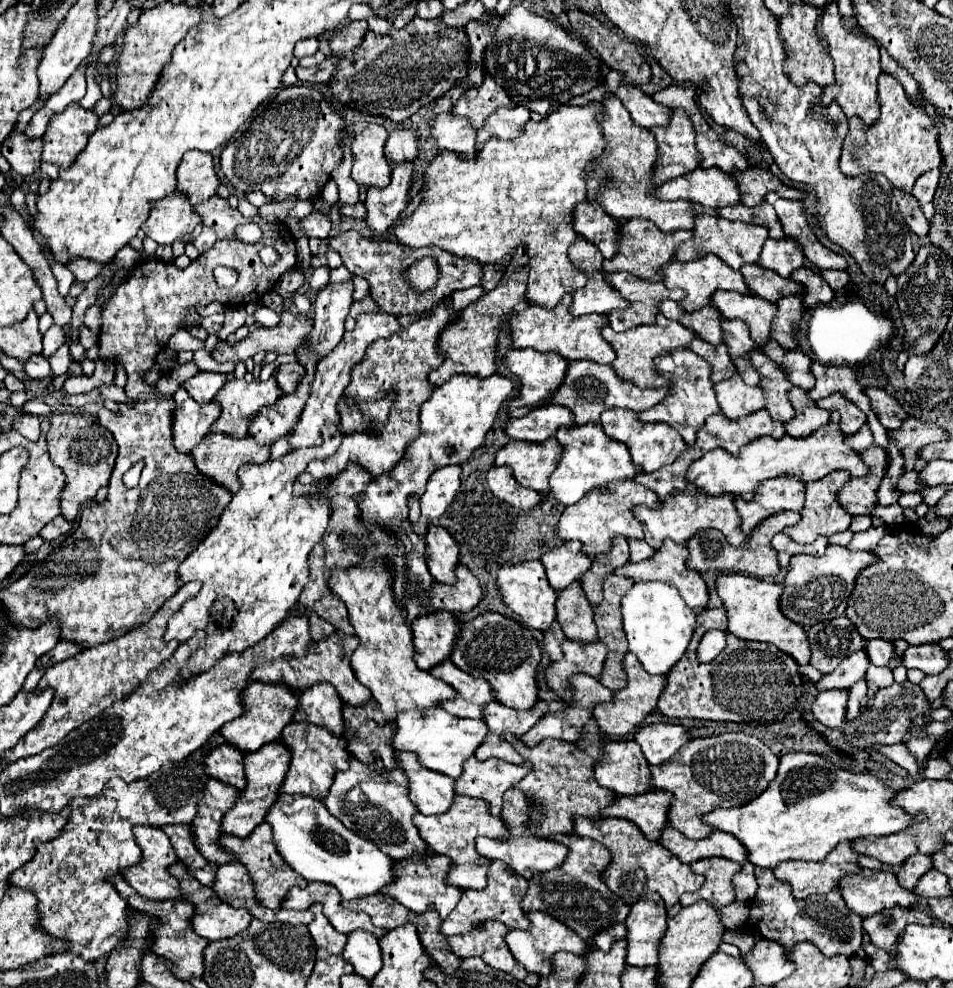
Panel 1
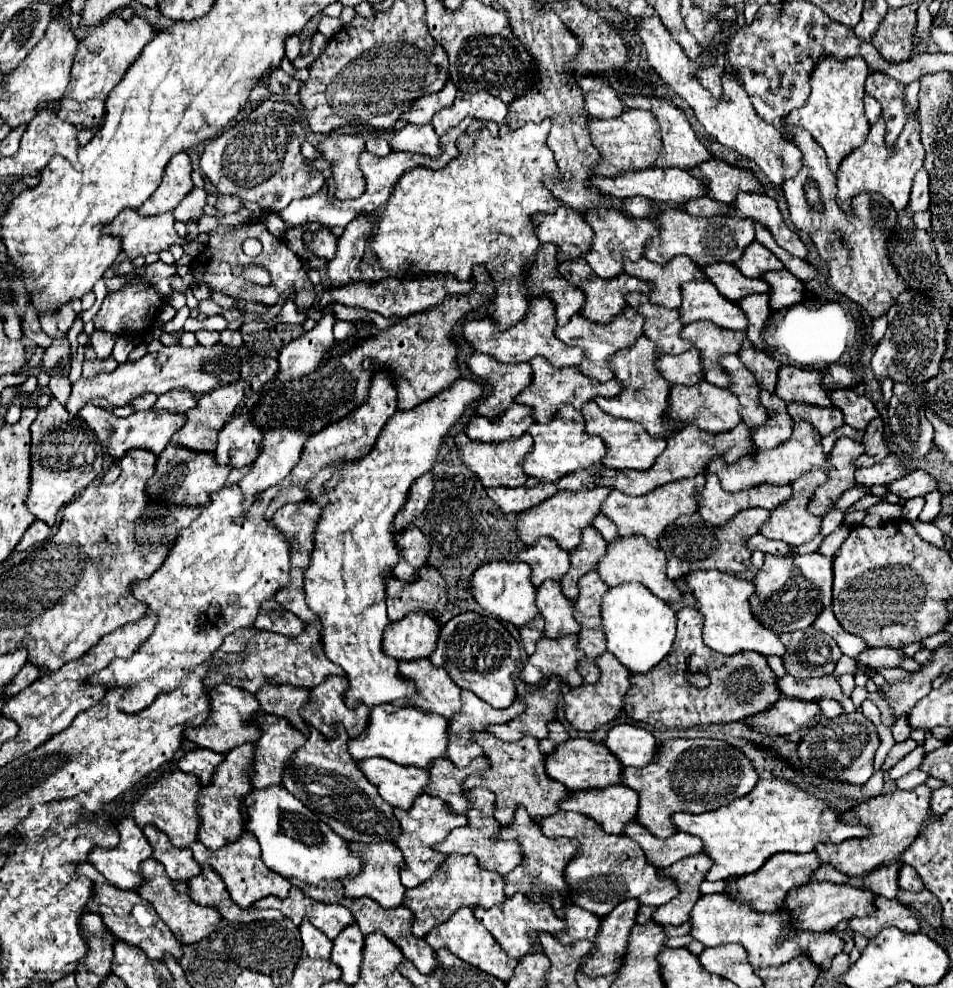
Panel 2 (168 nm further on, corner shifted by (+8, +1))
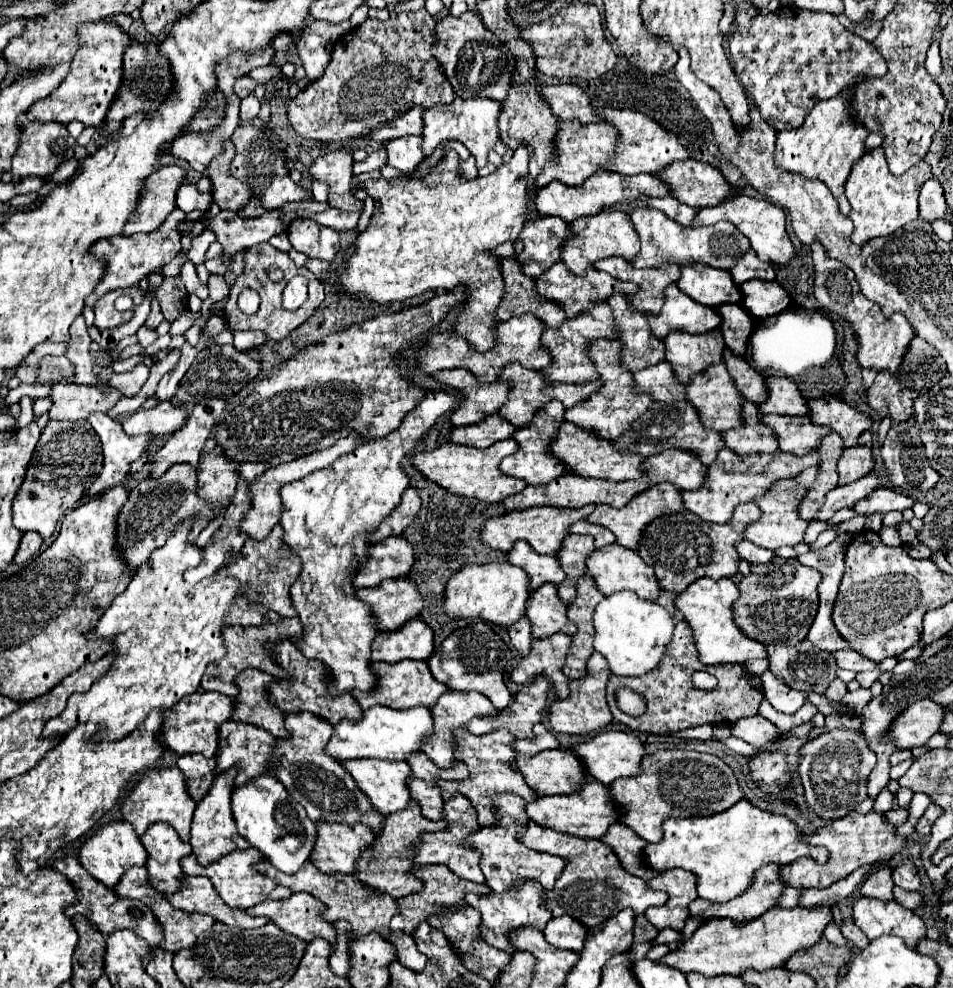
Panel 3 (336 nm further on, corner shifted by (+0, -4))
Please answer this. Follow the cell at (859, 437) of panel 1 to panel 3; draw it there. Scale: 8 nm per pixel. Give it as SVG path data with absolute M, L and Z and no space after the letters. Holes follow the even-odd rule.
M730 448L720 450L716 462L710 464L708 468L708 482L700 490L686 490L682 492L684 506L686 510L694 512L706 522L714 524L724 524L732 518L734 508L744 502L754 502L754 498L764 496L770 486L778 480L786 478L796 478L804 468L816 466L820 462L820 452L812 450L806 456L796 456L796 454L750 454L750 456L740 456Z

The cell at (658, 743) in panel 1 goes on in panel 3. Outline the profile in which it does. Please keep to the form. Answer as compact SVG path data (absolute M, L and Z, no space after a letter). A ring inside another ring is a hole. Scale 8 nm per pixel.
M602 732L596 738L580 746L574 746L572 750L588 766L590 776L606 786L610 786L616 778L622 778L622 776L638 776L642 772L642 758L646 756L644 742L634 734L626 734L626 732Z

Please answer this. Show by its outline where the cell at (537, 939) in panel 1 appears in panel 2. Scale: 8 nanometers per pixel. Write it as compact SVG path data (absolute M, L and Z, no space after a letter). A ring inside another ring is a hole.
M514 893L514 897L508 897L504 901L504 905L494 905L492 909L474 909L476 919L492 933L492 937L498 941L498 945L514 959L520 959L522 955L536 953L540 951L540 943L538 943L538 931L558 931L564 927L564 921L560 921L554 915L554 909L546 903L534 903L528 901L528 897L524 897L522 893Z

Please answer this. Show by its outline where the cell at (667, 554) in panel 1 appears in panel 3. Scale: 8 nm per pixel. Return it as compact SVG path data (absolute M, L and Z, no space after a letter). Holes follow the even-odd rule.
M614 542L610 546L594 550L594 554L588 558L586 566L588 566L588 574L596 580L596 586L598 586L598 590L604 596L610 596L610 594L620 592L620 590L632 590L632 592L636 592L644 600L652 600L654 602L658 598L658 592L660 592L658 578L654 576L652 566L648 566L640 558L640 554L636 550L624 548L624 546L620 546L620 544Z

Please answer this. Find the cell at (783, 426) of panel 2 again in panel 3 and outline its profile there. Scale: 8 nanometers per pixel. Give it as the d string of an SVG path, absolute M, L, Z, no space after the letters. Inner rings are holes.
M744 402L744 418L746 426L740 426L740 430L724 432L726 446L746 456L756 452L778 454L778 436L772 432L772 428L768 428L768 424L762 422L760 404Z

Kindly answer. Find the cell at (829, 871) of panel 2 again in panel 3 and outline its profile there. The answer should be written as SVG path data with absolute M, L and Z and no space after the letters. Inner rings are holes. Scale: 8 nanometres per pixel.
M788 886L788 888L784 890L784 896L780 898L778 906L784 906L784 908L790 908L790 906L796 906L804 890L806 890L806 888L794 888L794 886Z

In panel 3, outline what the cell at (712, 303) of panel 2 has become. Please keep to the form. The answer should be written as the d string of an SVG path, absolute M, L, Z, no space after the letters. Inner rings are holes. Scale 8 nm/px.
M676 284L668 286L666 294L668 302L664 302L664 310L650 316L652 334L656 334L658 338L666 338L672 330L700 334L722 324L722 316L716 312L716 308L692 300Z

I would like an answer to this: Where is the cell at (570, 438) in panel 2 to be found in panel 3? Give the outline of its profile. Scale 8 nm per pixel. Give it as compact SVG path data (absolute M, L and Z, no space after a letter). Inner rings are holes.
M554 400L554 402L548 402L548 406L544 406L544 410L540 410L540 414L536 414L536 418L532 420L532 426L526 426L526 428L520 428L514 436L516 440L520 442L520 450L514 454L514 456L508 456L504 458L504 462L500 464L500 470L504 470L506 474L512 474L512 476L518 476L518 478L524 478L528 484L532 486L540 486L540 484L548 484L552 482L554 478L558 478L560 474L568 472L568 466L564 466L564 462L560 458L556 458L550 450L550 444L552 440L556 438L556 432L560 428L560 424L564 422L564 404L560 400Z

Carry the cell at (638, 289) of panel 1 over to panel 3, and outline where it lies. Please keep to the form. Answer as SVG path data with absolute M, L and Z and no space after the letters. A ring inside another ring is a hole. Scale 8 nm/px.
M564 262L552 266L546 274L542 274L540 278L536 278L536 284L538 284L538 292L540 292L544 298L556 300L556 302L560 302L560 304L564 306L568 318L576 318L578 314L584 314L584 312L592 310L594 304L606 302L606 300L608 300L612 294L616 294L616 292L632 294L632 292L638 290L636 284L632 284L632 282L620 282L620 280L612 278L610 274L600 272L600 270L588 270L588 274L576 276L576 274L572 274L572 272L564 266Z

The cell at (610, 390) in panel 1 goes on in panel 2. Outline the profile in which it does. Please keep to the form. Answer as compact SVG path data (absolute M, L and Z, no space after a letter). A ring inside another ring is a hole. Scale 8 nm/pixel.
M532 357L530 367L532 367L532 385L528 385L528 389L524 389L524 393L520 393L520 397L516 397L516 403L532 407L532 417L536 423L548 423L556 415L560 405L564 405L564 403L570 403L576 411L580 411L582 405L588 403L590 399L594 399L596 395L616 397L620 393L620 381L616 381L616 379L600 383L592 377L582 375L578 371L578 367L556 369L544 357Z

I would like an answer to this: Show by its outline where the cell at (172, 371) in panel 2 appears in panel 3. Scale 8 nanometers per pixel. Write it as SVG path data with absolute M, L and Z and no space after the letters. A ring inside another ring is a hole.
M56 384L50 398L54 400L54 406L50 408L50 418L54 420L86 420L90 414L94 412L110 412L116 402L122 398L124 394L114 388L114 386L84 386L84 384L72 384L72 386L66 386L66 384Z

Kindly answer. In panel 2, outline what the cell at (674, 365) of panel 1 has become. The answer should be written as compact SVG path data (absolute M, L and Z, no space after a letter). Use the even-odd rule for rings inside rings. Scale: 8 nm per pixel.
M638 337L636 339L636 345L632 345L632 349L622 349L620 353L614 353L608 363L612 363L612 373L616 373L616 379L622 383L622 393L612 397L612 399L606 399L606 397L594 397L594 401L598 403L598 407L614 417L620 417L620 419L628 419L628 421L636 421L640 425L644 425L644 429L650 433L650 435L656 435L656 437L668 437L672 433L664 431L664 411L666 411L666 405L668 405L668 391L670 391L670 383L666 379L662 379L656 371L656 359L660 355L656 355L654 351L654 345L648 337Z

